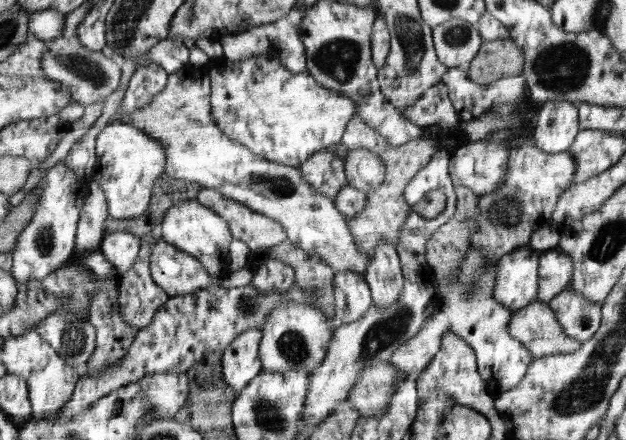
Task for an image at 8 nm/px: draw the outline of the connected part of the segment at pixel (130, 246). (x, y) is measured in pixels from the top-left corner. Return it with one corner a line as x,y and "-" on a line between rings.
127,230
110,231
105,234
102,240
99,252
105,255
105,258
114,266
121,275
131,270
138,260
138,254
141,252
141,238
131,234

